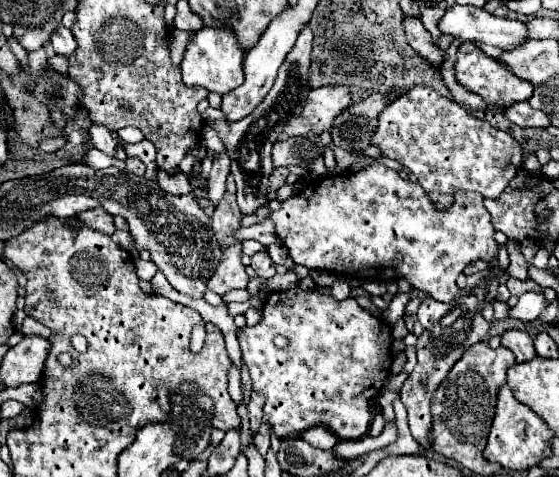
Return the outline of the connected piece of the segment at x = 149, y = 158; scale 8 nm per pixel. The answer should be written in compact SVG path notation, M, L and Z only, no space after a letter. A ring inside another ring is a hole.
M141 140L139 144L123 144L127 156L137 156L145 162L147 172L144 177L155 180L155 146L149 140Z

